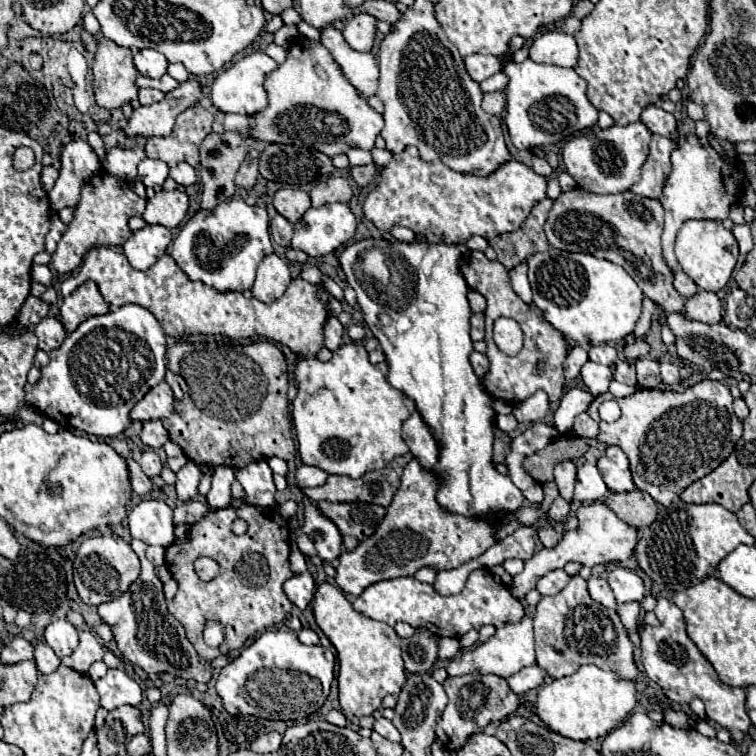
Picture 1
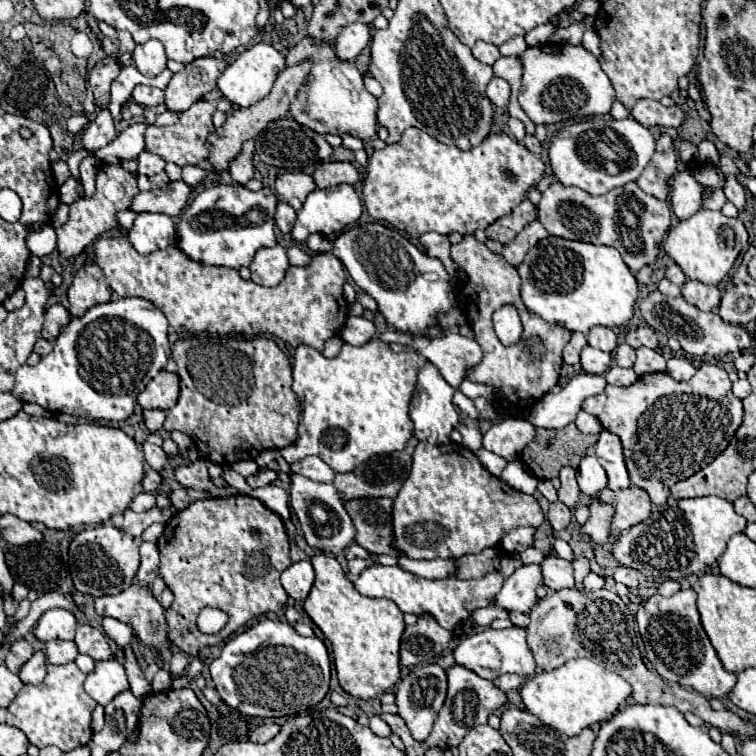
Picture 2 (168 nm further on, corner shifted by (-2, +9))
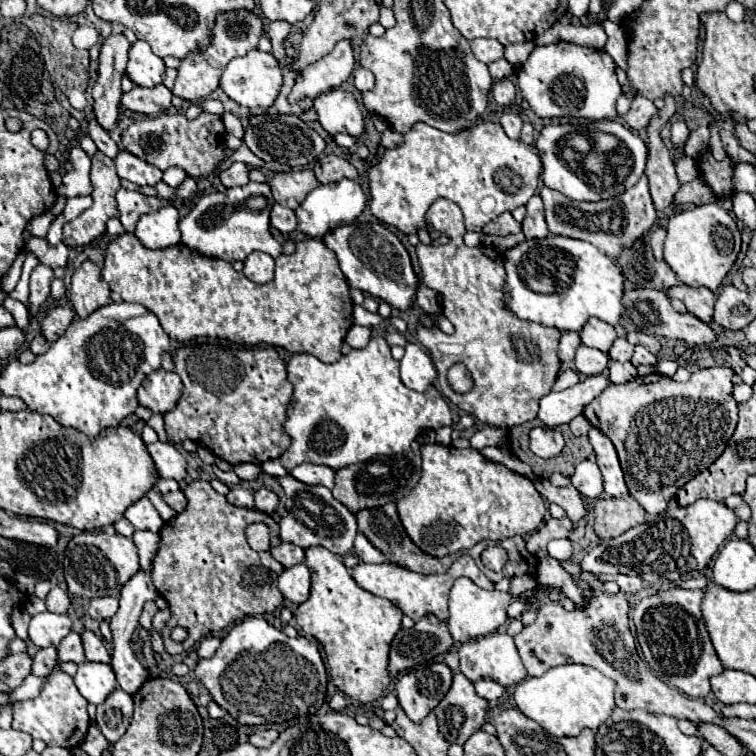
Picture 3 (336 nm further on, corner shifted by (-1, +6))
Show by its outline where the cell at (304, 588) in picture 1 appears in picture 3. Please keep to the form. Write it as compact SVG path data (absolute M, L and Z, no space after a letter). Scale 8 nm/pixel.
M301 563L301 565L285 569L277 579L277 587L285 599L299 605L309 599L309 585L311 585L309 577L311 577L311 573L309 573L307 565Z

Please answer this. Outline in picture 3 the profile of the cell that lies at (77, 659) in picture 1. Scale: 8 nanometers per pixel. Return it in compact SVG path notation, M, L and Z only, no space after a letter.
M85 631L81 637L83 637L87 661L97 661L97 663L109 663L111 661L111 655L107 653L103 641L99 637L95 637L95 633Z

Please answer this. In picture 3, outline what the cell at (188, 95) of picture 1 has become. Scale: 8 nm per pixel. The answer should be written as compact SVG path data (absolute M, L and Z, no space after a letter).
M247 9L225 11L223 15L217 15L215 27L211 29L211 33L213 33L213 37L211 37L209 47L195 51L195 53L187 55L181 61L179 77L177 77L175 87L173 87L173 93L177 97L181 97L181 99L197 103L197 101L209 97L219 87L219 79L221 79L221 73L223 73L225 65L233 57L245 55L245 53L249 53L251 49L257 47L259 37L263 35L263 21L261 21L261 17L255 11L247 11Z

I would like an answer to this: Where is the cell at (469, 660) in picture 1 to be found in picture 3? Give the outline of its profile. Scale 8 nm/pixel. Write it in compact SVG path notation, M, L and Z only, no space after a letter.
M491 633L485 637L477 637L469 643L463 643L459 649L461 655L461 665L459 671L469 679L469 681L479 681L479 679L491 679L497 681L501 687L517 685L527 677L527 671L519 659L517 647L513 643L513 637L507 633Z

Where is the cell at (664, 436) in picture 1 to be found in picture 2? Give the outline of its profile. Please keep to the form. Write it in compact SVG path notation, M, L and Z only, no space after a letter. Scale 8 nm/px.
M710 364L700 366L688 382L678 382L664 372L656 372L640 376L632 386L626 388L606 386L602 394L584 400L582 410L594 414L606 430L610 430L622 440L630 480L638 488L646 490L654 504L664 504L670 496L672 484L702 470L720 452L724 452L730 440L734 438L738 426L742 424L742 414L744 414L742 402L732 394L732 382L728 380L726 370Z

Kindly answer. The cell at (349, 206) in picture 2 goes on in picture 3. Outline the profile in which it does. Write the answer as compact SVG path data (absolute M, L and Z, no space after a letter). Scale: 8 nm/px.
M341 179L337 183L319 185L295 209L295 215L297 215L297 231L303 233L303 235L307 235L307 237L321 239L329 231L333 231L335 227L345 225L345 223L353 223L361 215L361 211L365 209L365 203L367 203L365 193L363 193L361 185L357 181L353 181L353 179Z

